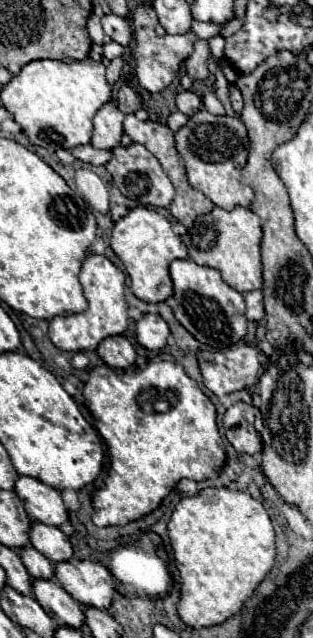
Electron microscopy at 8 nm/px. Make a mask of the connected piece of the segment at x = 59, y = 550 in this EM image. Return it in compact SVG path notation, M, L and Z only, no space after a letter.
M34 522L30 530L30 542L52 562L68 562L74 556L68 536L62 534L62 530L56 526Z

